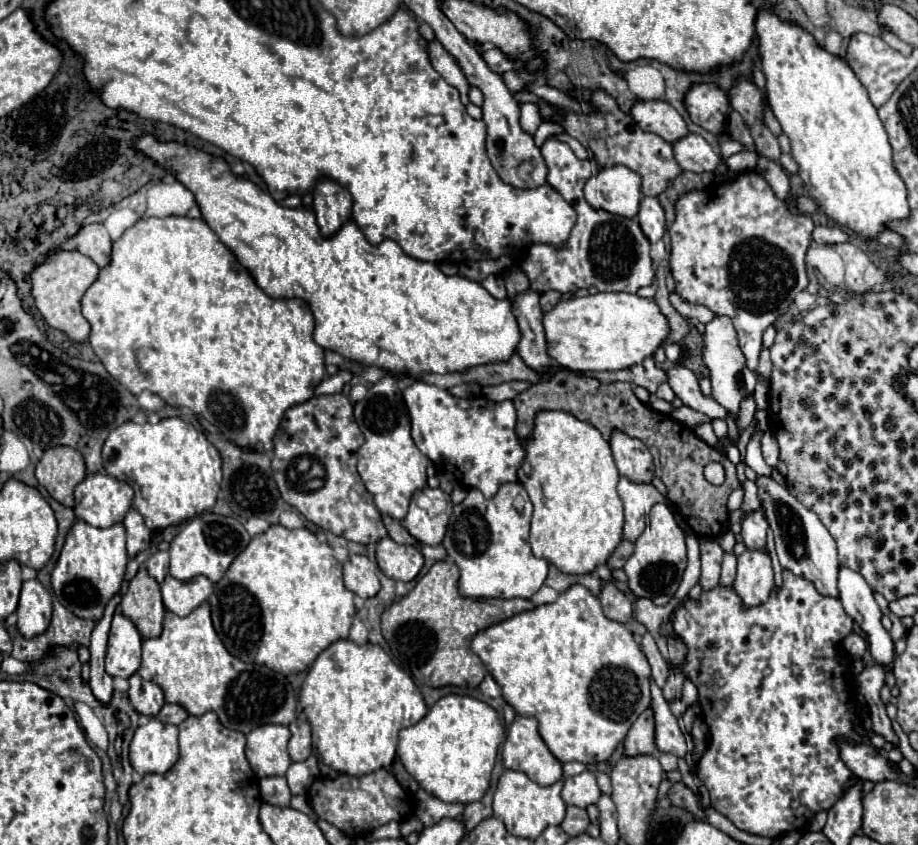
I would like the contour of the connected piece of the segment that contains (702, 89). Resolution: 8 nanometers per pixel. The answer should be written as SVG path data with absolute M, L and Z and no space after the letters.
M713 82L693 84L685 96L685 106L691 120L709 130L711 134L723 134L729 114L729 98L725 90Z

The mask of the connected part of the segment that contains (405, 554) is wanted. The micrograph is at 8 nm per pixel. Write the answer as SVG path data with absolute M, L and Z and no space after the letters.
M387 536L377 542L377 564L385 576L411 582L423 568L423 554L417 546L401 546Z

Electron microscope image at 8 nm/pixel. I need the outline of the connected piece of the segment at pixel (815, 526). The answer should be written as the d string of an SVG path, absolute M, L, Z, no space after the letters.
M757 476L755 480L759 490L759 502L765 510L765 518L775 534L775 552L783 568L791 570L795 576L807 578L815 584L815 588L825 596L837 596L837 572L839 572L839 560L837 560L837 544L835 538L829 534L825 524L801 506L797 498L779 482L775 482L771 476Z

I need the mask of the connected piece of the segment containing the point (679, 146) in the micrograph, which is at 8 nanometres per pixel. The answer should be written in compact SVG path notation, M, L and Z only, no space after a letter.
M687 134L671 144L677 164L691 172L713 172L721 160L717 152L699 134Z

